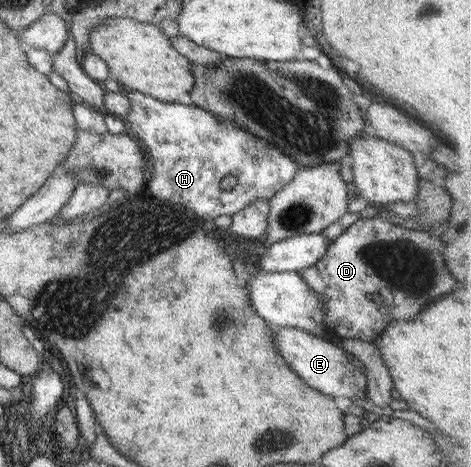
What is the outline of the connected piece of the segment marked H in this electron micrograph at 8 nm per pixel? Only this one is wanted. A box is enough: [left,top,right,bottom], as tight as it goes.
[121,89,300,219]

